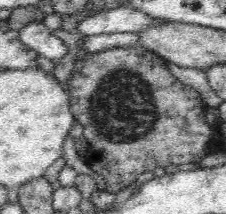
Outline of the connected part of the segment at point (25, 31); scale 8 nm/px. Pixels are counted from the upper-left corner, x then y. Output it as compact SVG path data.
M48 20L30 21L19 29L19 38L29 48L34 49L53 63L66 55L68 48L55 32L55 23Z

